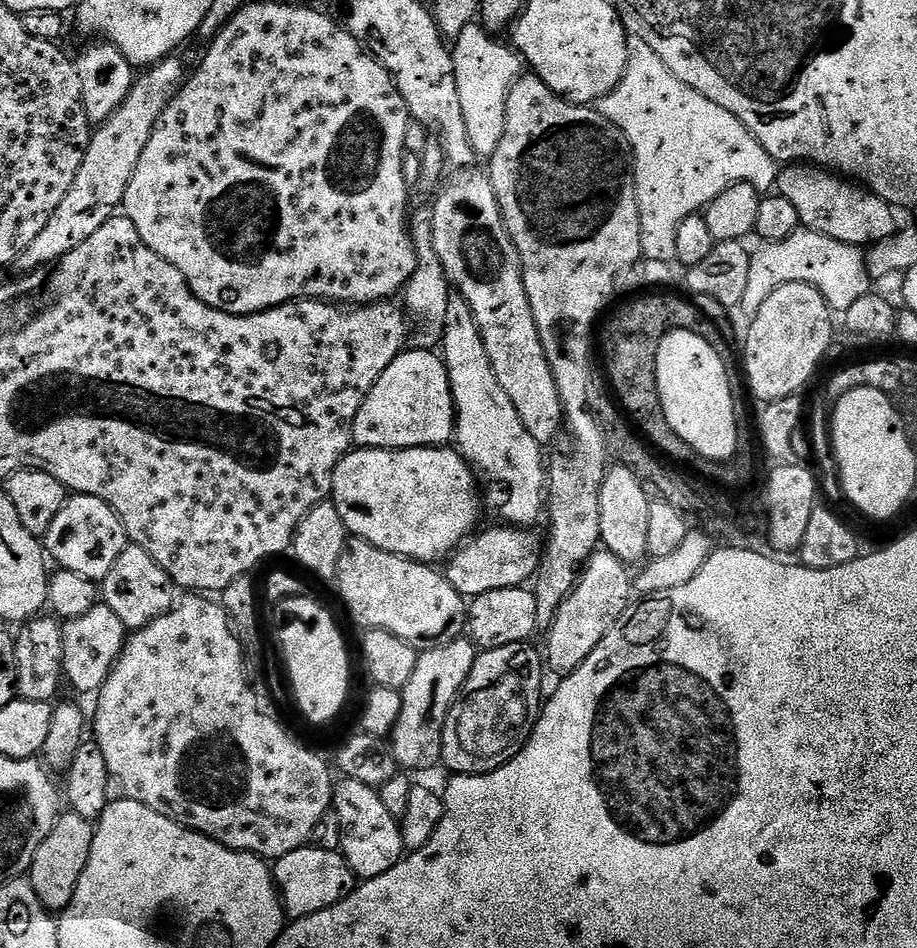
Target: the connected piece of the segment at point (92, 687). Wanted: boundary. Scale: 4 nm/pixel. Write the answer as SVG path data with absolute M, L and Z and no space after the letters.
M103 602L94 606L82 618L63 621L62 624L62 662L64 678L76 692L99 693L100 687L108 681L108 675L120 660L125 644L128 643L130 632L122 626L118 614L110 610Z

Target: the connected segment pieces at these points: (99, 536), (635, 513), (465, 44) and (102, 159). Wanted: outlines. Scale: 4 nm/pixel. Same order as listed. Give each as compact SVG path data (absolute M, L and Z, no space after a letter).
M75 494L69 495L46 534L47 555L51 559L53 556L60 568L74 570L97 582L103 582L106 574L110 574L110 566L118 562L118 554L122 554L129 543L124 523L110 506L106 506L106 502L102 502L102 498Z
M612 466L605 471L600 491L600 505L602 506L600 538L607 551L613 552L629 566L639 565L641 563L639 560L649 555L650 496L647 494L649 495L645 485L629 468Z
M479 23L467 24L458 37L458 67L456 81L462 102L462 114L466 118L468 144L471 151L490 158L502 142L506 122L506 98L514 82L522 75L522 60L507 43L499 44L497 37Z
M176 59L162 60L141 71L133 79L130 94L126 94L119 110L91 133L74 186L70 186L58 210L54 210L50 222L46 222L46 230L42 230L42 234L26 246L18 261L18 268L22 271L32 272L47 264L55 265L121 211L126 186L130 186L130 178L134 178L134 166L138 166L138 158L142 158L142 150L146 150L146 142L150 142L150 134L158 118L184 87L186 71L183 62Z

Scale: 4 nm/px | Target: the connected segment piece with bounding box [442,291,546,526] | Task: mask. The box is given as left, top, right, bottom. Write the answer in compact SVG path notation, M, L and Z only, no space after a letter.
M453 291L449 298L442 339L442 359L448 371L448 381L452 391L452 401L456 403L455 443L458 451L472 466L482 489L482 504L496 516L501 516L508 526L532 526L536 519L541 519L546 508L546 456L543 456L542 445L522 426L514 402L506 398L506 390L498 382L492 369L490 354L486 354L484 339L478 328L478 322L462 294Z

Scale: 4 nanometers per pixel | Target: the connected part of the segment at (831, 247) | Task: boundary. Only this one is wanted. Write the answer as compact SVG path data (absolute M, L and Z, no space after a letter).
M800 227L790 238L782 238L782 242L764 242L761 248L751 253L750 275L747 287L739 305L748 318L762 310L762 302L778 290L778 286L786 286L790 282L802 282L806 286L814 286L822 298L832 307L833 313L843 314L850 310L851 304L858 298L869 295L873 287L872 275L866 266L866 252L863 247L838 242L838 238L826 238L826 234L818 234L809 228Z

